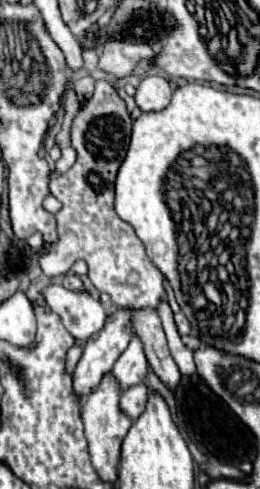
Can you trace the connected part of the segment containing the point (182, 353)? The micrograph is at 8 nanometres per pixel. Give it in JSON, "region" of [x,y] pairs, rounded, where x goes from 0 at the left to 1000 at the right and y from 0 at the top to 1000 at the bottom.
{"region":[[[627,613],[604,630],[623,667],[638,685],[654,722],[673,736],[692,761],[715,771],[735,771],[754,761],[742,718],[700,699],[677,671],[665,638],[638,613]]]}

